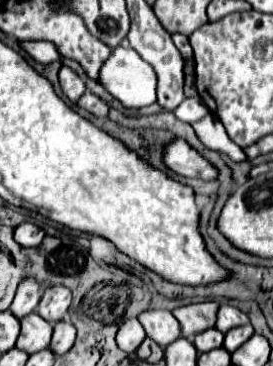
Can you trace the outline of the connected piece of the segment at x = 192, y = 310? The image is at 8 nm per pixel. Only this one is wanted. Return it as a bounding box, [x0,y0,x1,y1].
[173,302,219,338]

